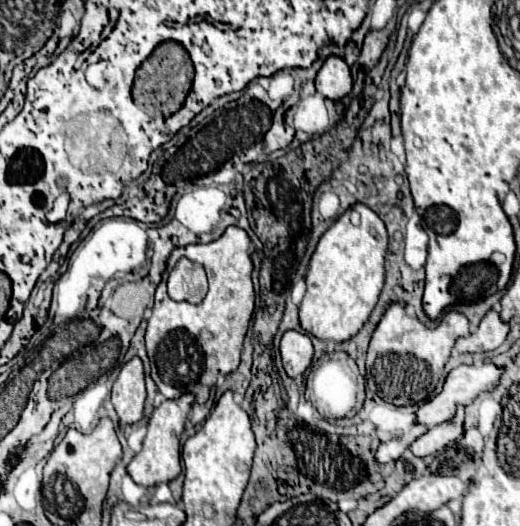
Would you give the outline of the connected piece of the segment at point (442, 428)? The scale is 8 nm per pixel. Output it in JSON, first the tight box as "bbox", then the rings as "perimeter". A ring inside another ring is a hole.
{"bbox":[410,406,464,458],"perimeter":[[[458,406],[458,412],[456,412],[456,416],[452,420],[442,422],[438,426],[426,430],[420,438],[414,440],[414,444],[410,446],[410,450],[416,456],[424,458],[424,456],[432,456],[432,454],[444,450],[446,446],[454,444],[462,436],[462,432],[464,432],[462,430],[462,416],[464,416],[464,408]]]}

